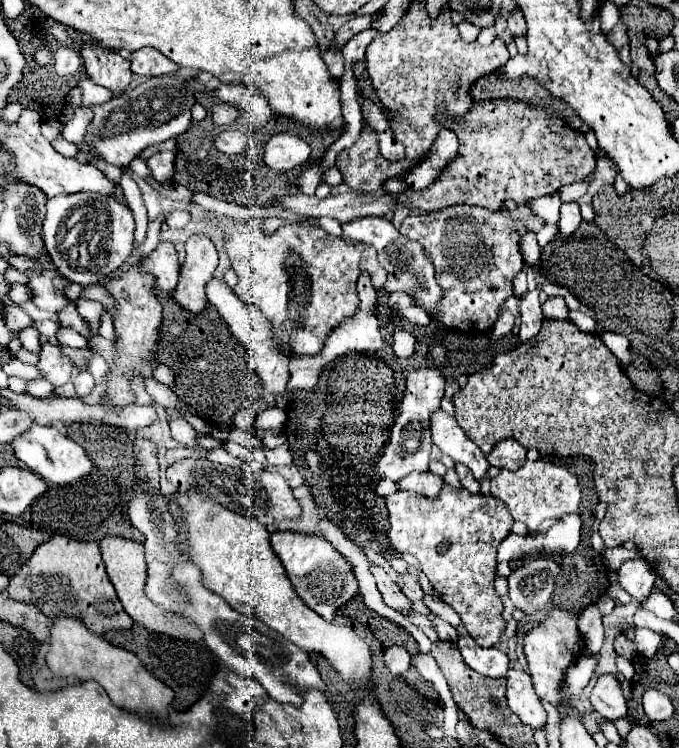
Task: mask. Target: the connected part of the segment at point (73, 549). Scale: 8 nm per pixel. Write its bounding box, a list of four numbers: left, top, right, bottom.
[8,535,132,635]

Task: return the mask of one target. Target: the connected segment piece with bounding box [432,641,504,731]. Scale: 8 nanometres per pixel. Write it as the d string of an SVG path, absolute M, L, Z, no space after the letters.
M448 641L434 643L432 655L438 661L438 667L442 669L446 681L450 683L450 691L452 691L452 697L456 699L456 705L472 719L474 727L488 731L488 697L496 695L504 703L504 679L490 679L490 677L484 677L484 675L472 671L462 661L462 655L460 655L456 643L448 643Z

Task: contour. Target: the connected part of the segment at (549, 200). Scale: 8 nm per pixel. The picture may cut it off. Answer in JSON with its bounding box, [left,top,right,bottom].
[528,195,562,223]

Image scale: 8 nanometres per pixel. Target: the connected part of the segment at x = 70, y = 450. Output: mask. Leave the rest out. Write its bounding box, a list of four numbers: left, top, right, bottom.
[12,423,92,485]

